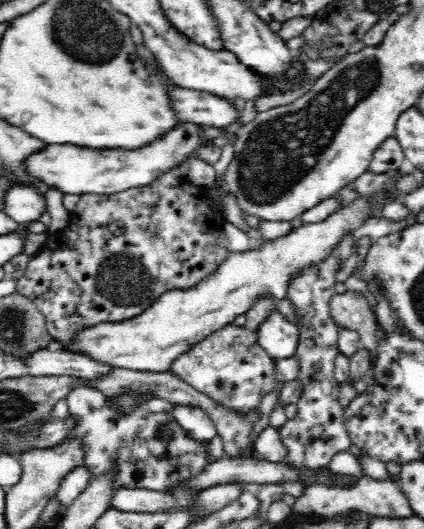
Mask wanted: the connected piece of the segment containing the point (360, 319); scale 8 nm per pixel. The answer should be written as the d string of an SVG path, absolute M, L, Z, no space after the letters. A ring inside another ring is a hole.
M354 289L337 293L332 297L329 307L336 324L357 331L360 336L360 349L366 348L374 353L377 345L376 332L379 329L375 309L368 297Z

